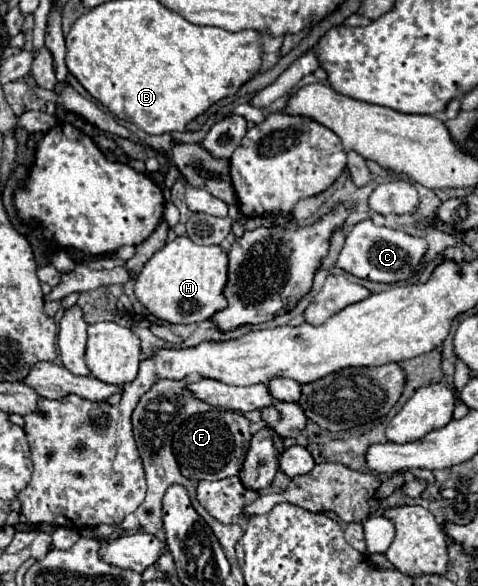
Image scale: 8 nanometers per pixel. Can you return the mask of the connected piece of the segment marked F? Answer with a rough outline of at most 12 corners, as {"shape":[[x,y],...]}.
{"shape":[[209,410],[185,420],[173,454],[191,482],[239,474],[249,420]]}

